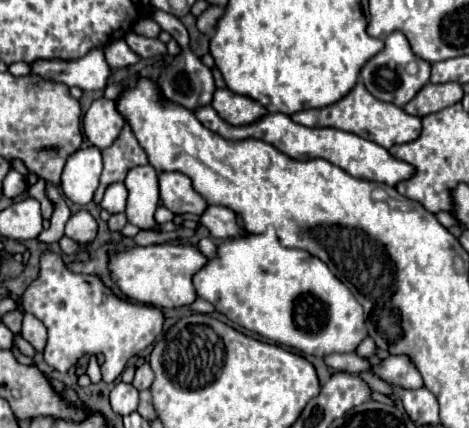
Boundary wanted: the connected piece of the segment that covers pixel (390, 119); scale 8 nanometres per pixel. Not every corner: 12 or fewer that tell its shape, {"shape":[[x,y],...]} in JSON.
{"shape":[[356,84],[336,104],[290,116],[384,148],[420,136],[420,118]]}

